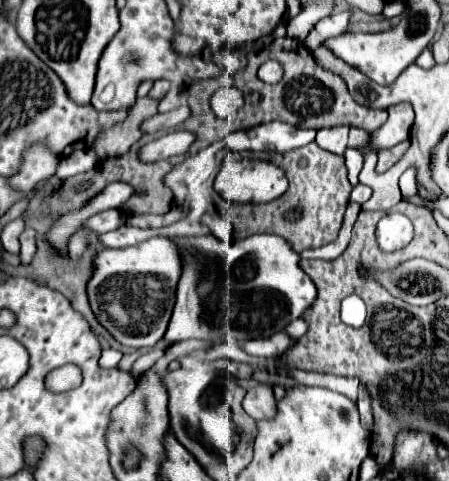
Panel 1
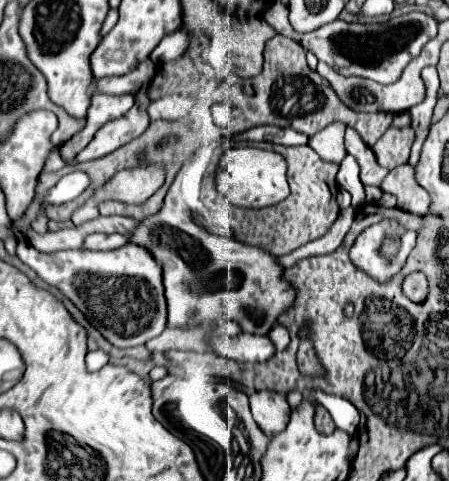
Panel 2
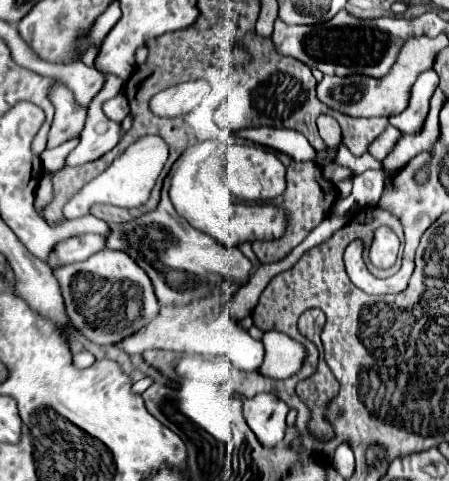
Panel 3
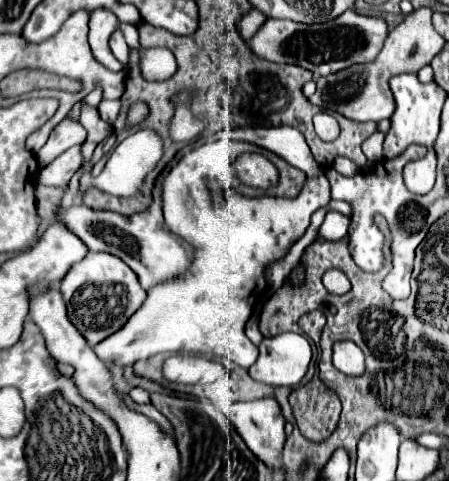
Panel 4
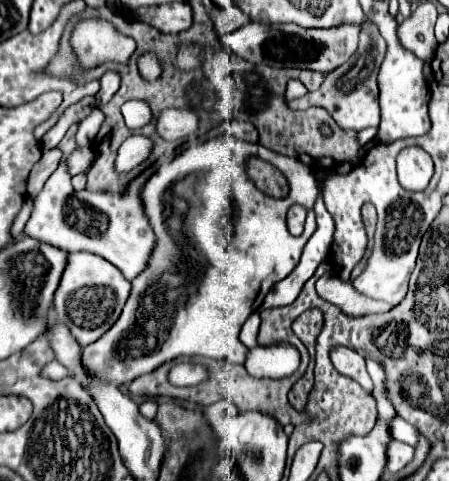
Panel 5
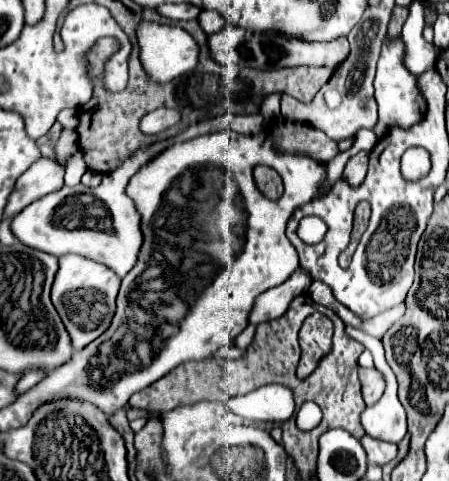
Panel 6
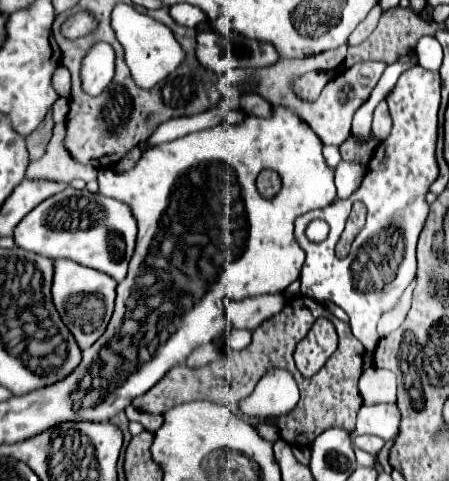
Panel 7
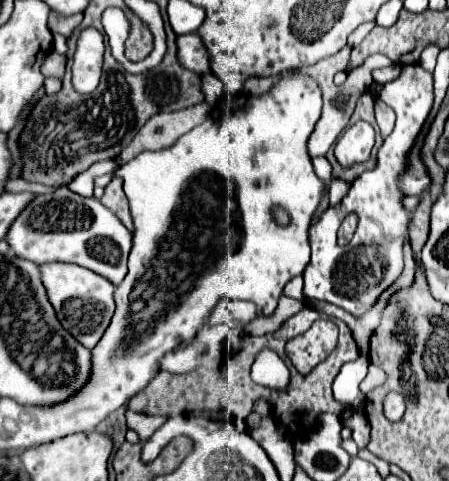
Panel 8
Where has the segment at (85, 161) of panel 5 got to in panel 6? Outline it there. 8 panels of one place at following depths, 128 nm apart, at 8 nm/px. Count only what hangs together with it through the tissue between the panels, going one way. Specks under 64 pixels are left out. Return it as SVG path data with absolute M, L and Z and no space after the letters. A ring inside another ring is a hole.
M78 149L76 154L70 158L65 168L64 183L67 186L76 186L80 184L81 177L87 171L88 167L84 161L82 152Z

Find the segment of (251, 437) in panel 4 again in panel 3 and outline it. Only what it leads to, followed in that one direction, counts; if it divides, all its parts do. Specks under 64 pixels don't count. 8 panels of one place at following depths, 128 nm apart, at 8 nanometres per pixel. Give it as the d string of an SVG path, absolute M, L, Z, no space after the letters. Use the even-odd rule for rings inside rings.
M258 394L242 400L244 420L266 448L274 448L284 440L288 406L276 394Z

